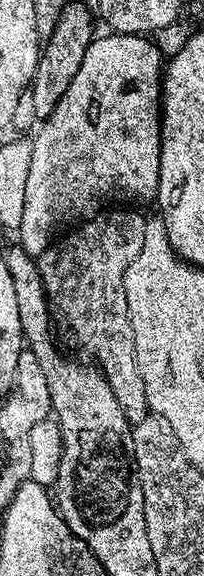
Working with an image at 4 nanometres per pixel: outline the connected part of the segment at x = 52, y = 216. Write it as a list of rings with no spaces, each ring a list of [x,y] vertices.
[[[144,34],[138,36],[107,35],[97,35],[93,39],[91,46],[86,50],[86,58],[82,58],[82,66],[78,66],[78,74],[74,74],[74,82],[70,82],[70,86],[66,86],[59,93],[60,101],[53,106],[52,113],[44,120],[44,125],[42,125],[42,120],[39,127],[35,129],[34,135],[36,134],[36,137],[31,137],[32,153],[30,154],[30,170],[26,173],[26,200],[22,202],[22,220],[18,229],[18,235],[20,235],[18,244],[27,256],[33,258],[41,256],[48,249],[49,244],[52,243],[54,234],[59,233],[65,226],[87,217],[97,207],[97,205],[95,206],[96,196],[101,196],[104,200],[110,199],[111,196],[116,200],[137,200],[140,204],[146,203],[147,200],[152,202],[156,199],[156,191],[160,181],[160,105],[162,103],[162,60],[160,64],[160,52],[148,41],[151,39]]]

